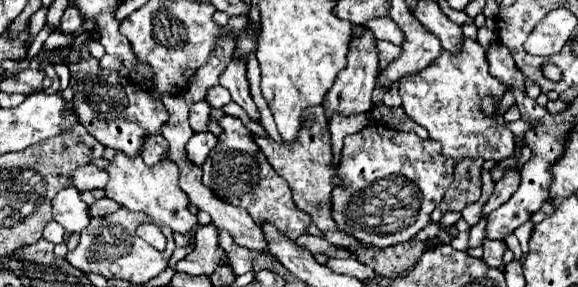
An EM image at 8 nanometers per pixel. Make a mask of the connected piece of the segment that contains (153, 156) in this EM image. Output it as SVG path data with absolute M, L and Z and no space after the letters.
M153 136L151 140L147 140L147 152L143 152L143 162L147 166L155 166L163 160L169 158L169 148L167 148L167 140L163 136Z

